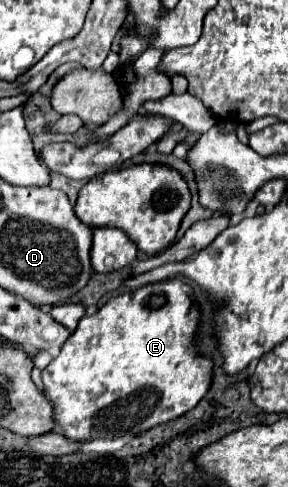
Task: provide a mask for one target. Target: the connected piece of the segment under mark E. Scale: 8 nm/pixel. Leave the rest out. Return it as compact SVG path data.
M173 278L173 280L165 280L165 282L155 282L155 284L147 284L147 286L141 286L133 292L127 292L127 294L121 294L121 296L115 296L111 298L97 314L93 316L83 316L75 328L75 332L67 338L67 342L61 346L61 352L57 358L51 360L51 364L41 372L41 380L43 380L43 386L45 386L45 396L49 398L51 406L53 406L53 430L61 432L63 436L67 436L67 440L77 440L77 442L89 442L89 440L95 440L95 438L103 438L103 440L113 440L121 434L127 434L127 432L147 432L159 424L165 424L165 422L171 422L179 416L183 416L185 412L193 410L197 406L197 402L207 394L209 390L209 384L211 384L211 360L207 358L201 358L193 346L193 336L197 332L197 322L199 322L199 308L197 308L197 302L193 298L193 290L191 286L187 286L185 282Z

